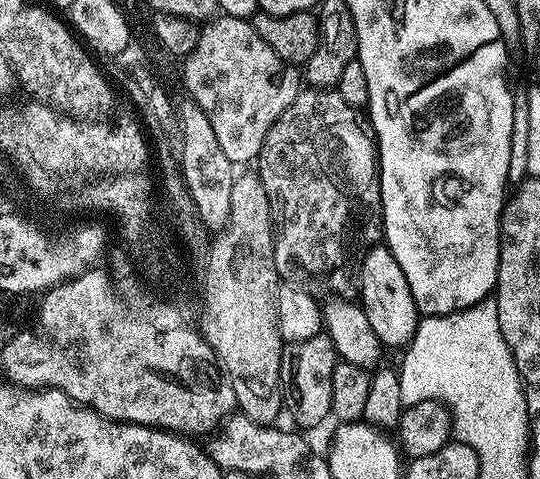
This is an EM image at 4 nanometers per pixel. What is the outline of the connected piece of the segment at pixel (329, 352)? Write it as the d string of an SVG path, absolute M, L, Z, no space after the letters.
M327 334L307 337L307 341L285 343L281 349L281 385L279 394L284 410L298 423L296 426L317 427L331 415L331 377L339 362L337 350Z

